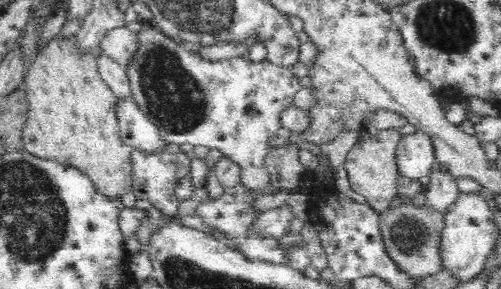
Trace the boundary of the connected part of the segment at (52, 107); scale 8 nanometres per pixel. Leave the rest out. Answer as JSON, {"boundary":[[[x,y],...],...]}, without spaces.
{"boundary":[[[60,32],[56,37],[48,39],[46,45],[40,49],[33,59],[33,63],[28,67],[28,73],[24,75],[23,89],[26,93],[26,100],[28,101],[28,115],[23,128],[23,152],[30,153],[36,156],[42,156],[44,158],[58,159],[62,163],[67,163],[72,167],[76,167],[84,172],[84,174],[90,176],[90,179],[96,184],[96,191],[100,192],[104,196],[108,196],[110,199],[121,199],[121,196],[131,191],[133,184],[132,170],[131,170],[131,153],[133,148],[123,143],[120,138],[119,123],[116,116],[116,103],[117,98],[112,92],[110,86],[108,86],[100,76],[98,72],[97,56],[99,50],[94,51],[92,48],[84,50],[78,44],[76,35],[62,36]]]}

